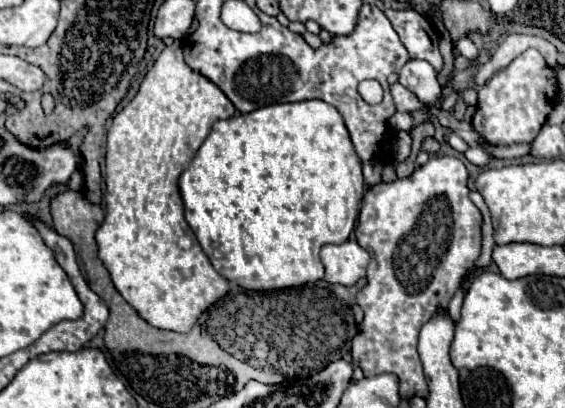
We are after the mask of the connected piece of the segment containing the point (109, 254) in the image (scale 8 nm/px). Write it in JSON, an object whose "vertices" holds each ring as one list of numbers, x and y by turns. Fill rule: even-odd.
{"vertices":[[181,42,167,46,151,70,145,74,135,98,115,114,107,132,107,156,105,156,105,222,97,230,99,258,109,270,111,280,119,294,145,318,151,326,173,332,189,332,199,316,221,296,227,294,229,282,211,266,209,258,201,250,195,234,183,216,183,200,179,194,179,176,191,164,195,152,205,142,211,126,217,120,231,118,235,114,231,100,203,74,191,70,183,60],[189,236,193,246,189,250,179,248,179,238]]}

